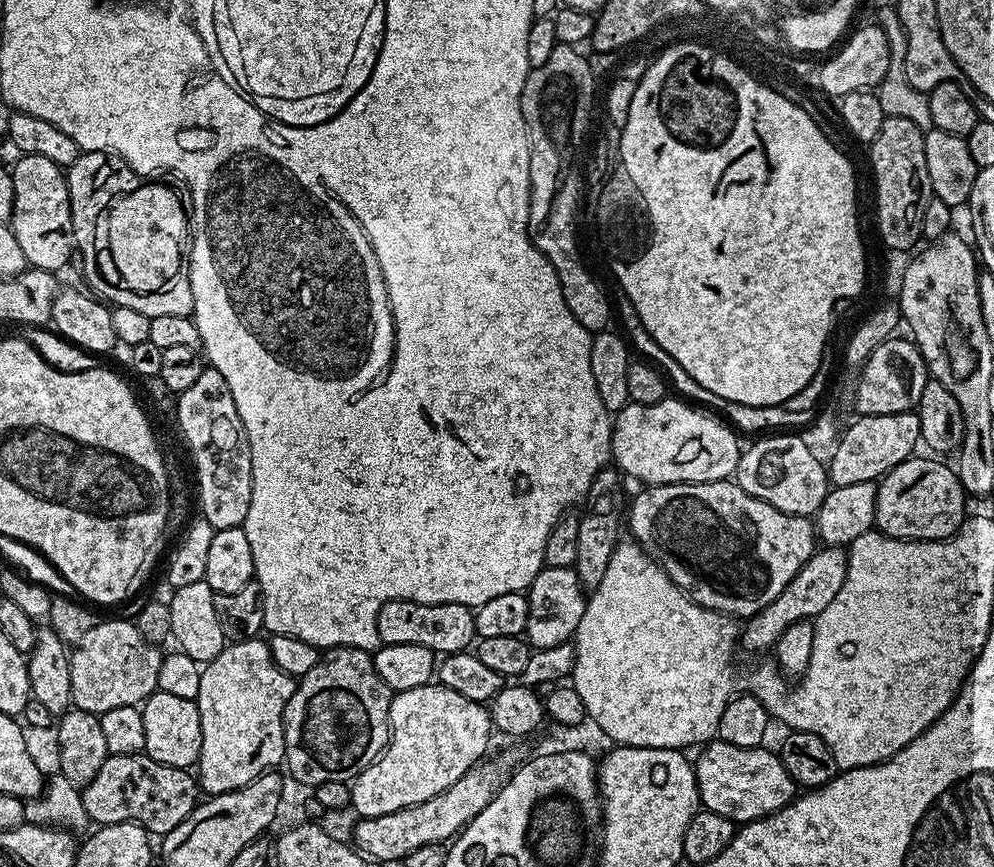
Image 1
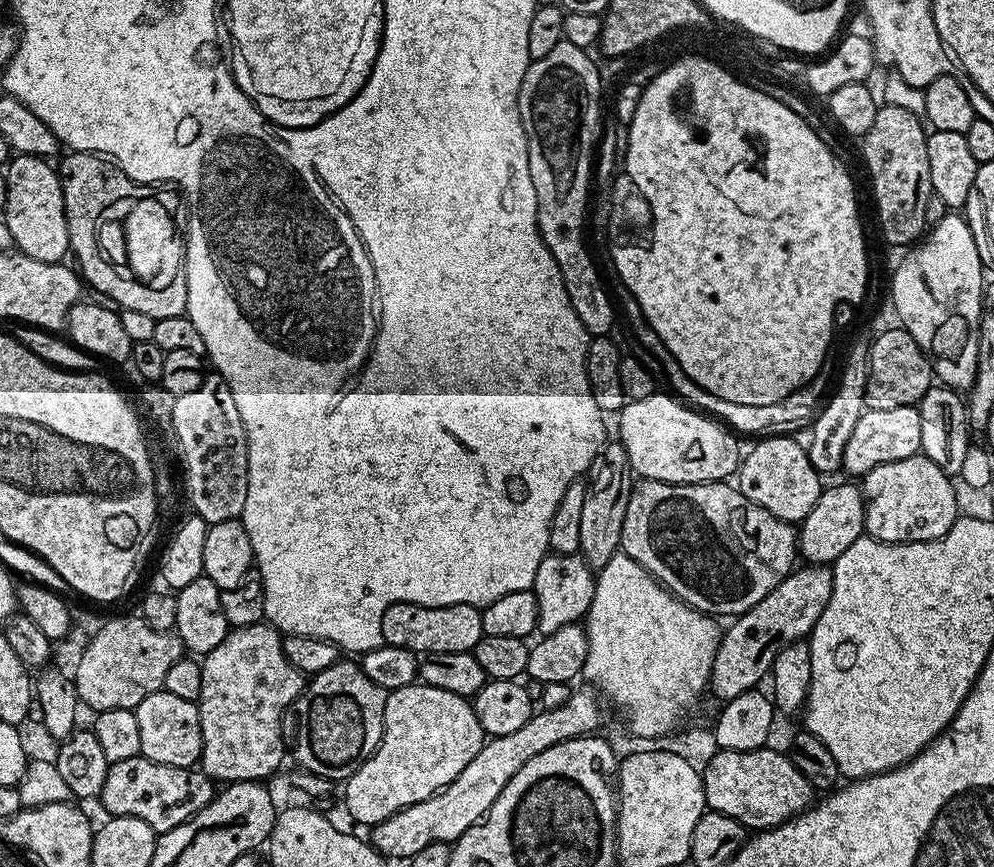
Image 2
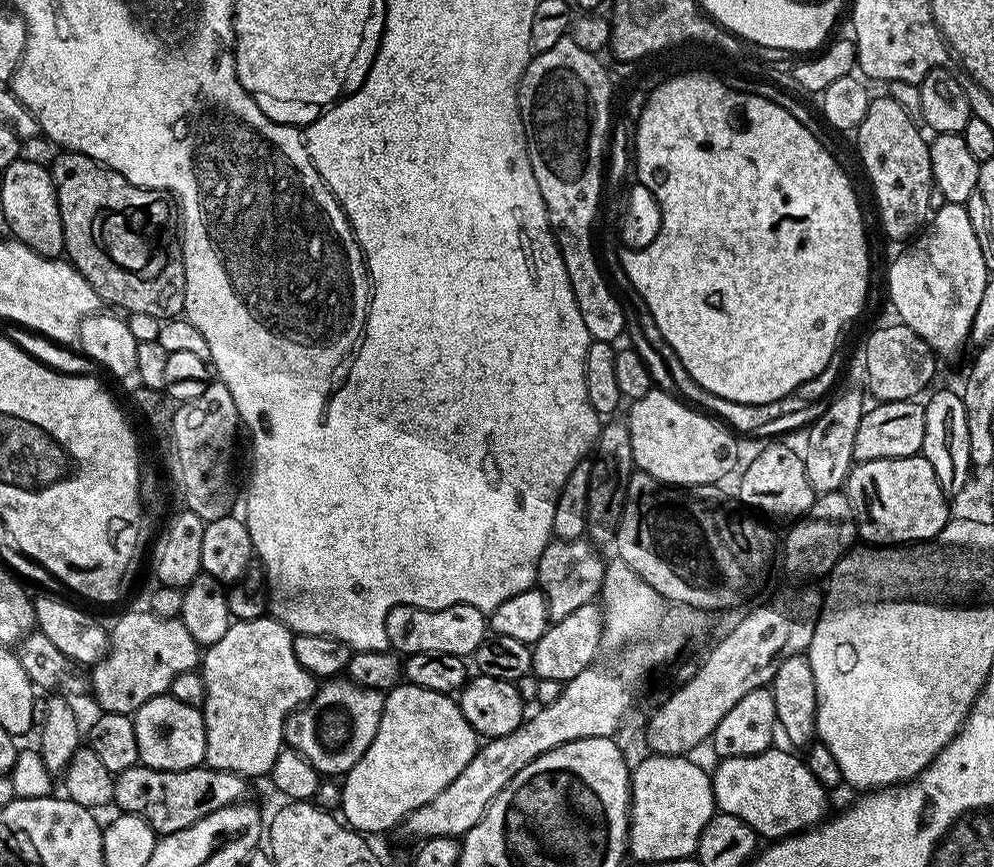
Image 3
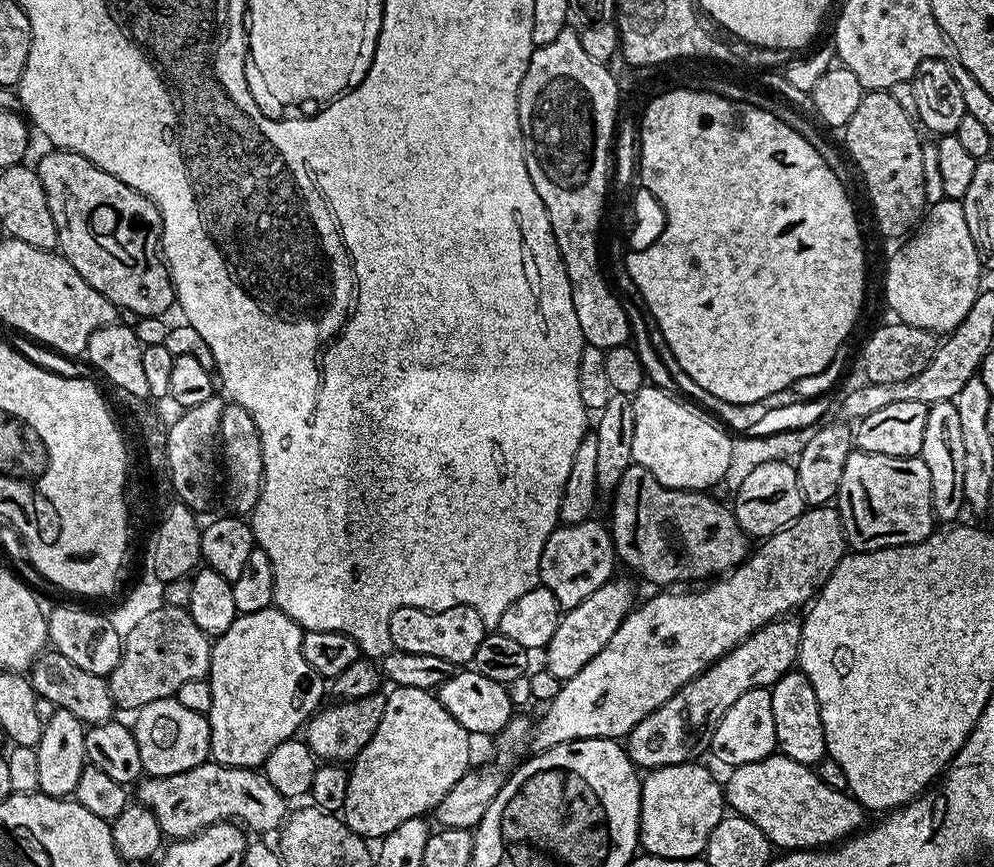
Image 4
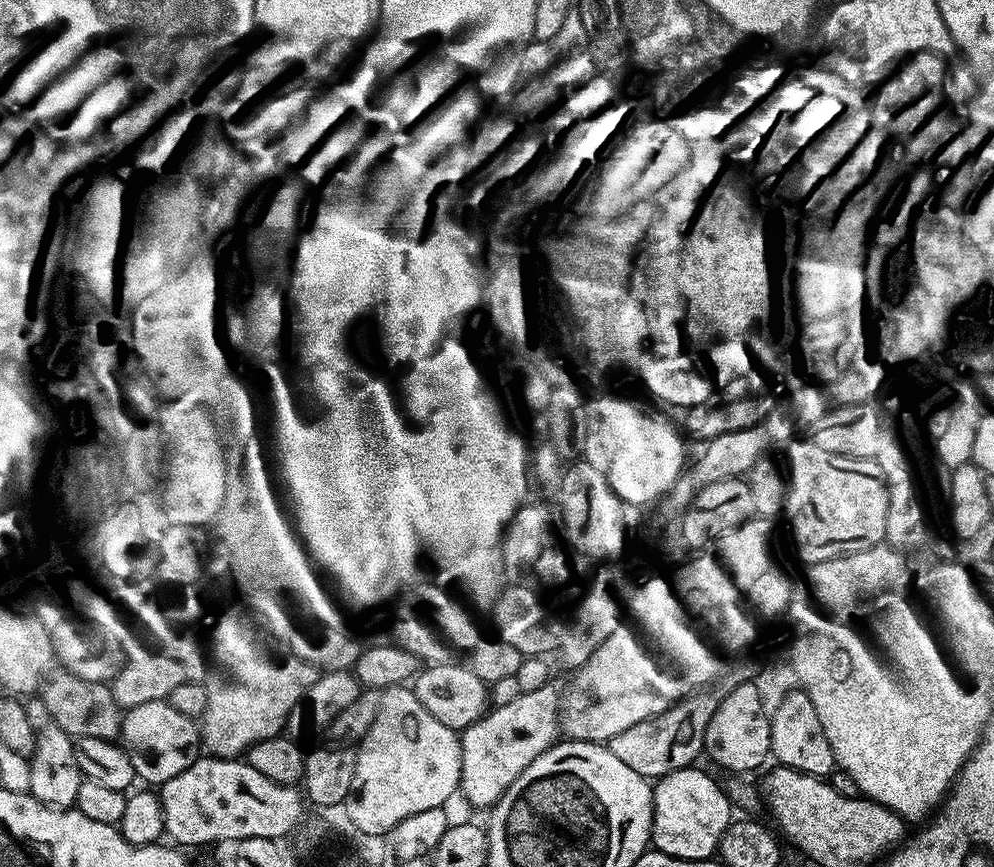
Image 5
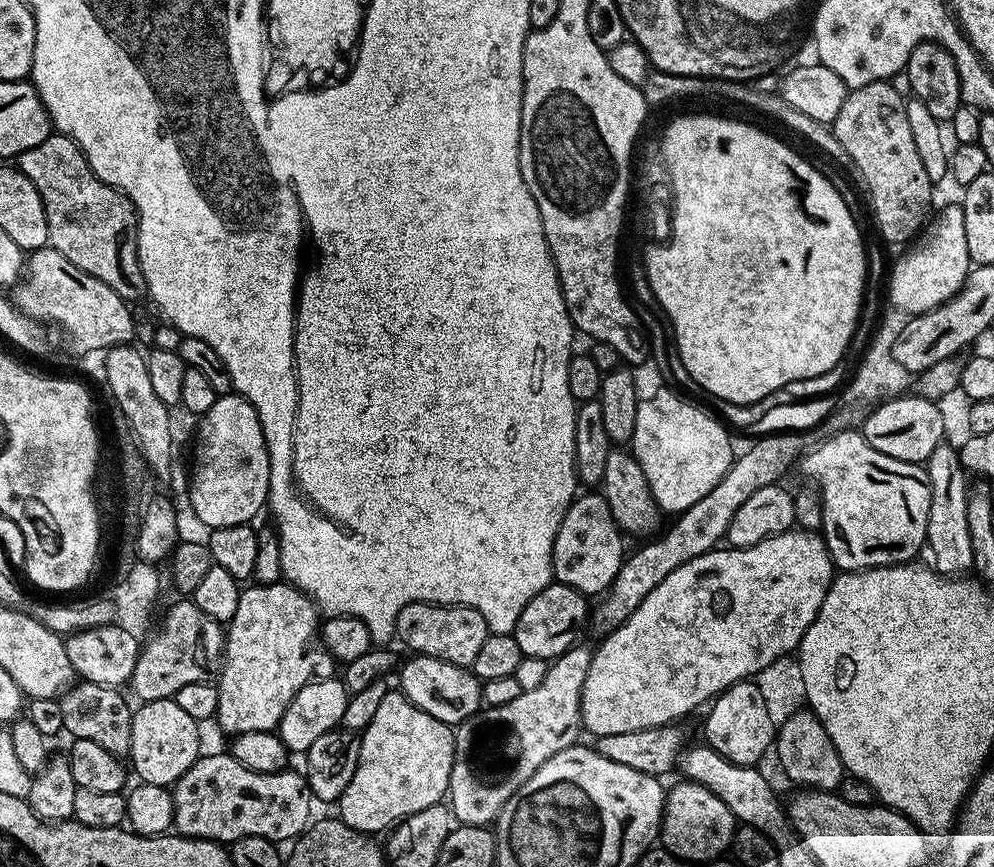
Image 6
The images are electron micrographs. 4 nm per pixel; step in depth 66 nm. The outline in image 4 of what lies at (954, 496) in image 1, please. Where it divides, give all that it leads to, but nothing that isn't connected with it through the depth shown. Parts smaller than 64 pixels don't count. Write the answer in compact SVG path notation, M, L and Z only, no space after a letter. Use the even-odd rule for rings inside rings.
M854 450L846 458L839 495L838 511L844 524L844 534L847 543L857 552L873 552L879 548L901 548L904 544L920 544L934 531L930 470L926 470L926 462L917 457L883 456Z

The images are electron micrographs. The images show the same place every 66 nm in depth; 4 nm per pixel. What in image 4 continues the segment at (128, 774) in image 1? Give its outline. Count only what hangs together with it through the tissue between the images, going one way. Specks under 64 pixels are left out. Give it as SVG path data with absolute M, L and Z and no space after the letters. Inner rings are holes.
M215 762L199 764L182 774L145 775L135 785L134 796L158 818L161 833L172 840L187 840L203 828L221 822L235 822L256 832L275 833L290 812L289 801L270 784L263 771L231 768Z

